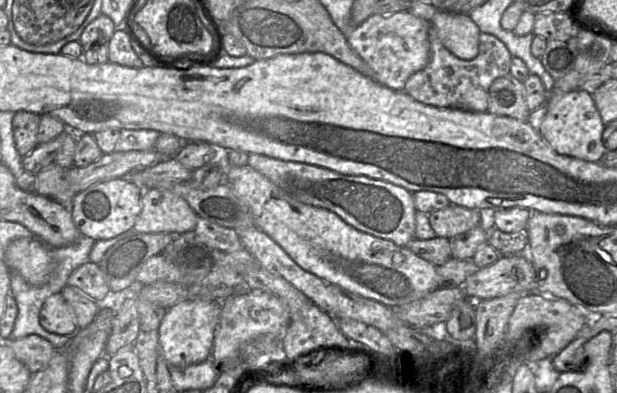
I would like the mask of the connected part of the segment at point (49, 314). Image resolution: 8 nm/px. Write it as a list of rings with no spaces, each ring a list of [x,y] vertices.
[[[61,292],[49,296],[39,313],[41,326],[50,333],[73,336],[79,329],[73,308]]]

